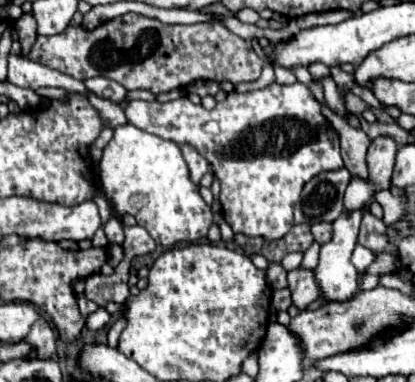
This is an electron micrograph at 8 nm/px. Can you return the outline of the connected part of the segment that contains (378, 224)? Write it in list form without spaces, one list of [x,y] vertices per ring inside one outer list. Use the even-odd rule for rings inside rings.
[[[370,211],[364,213],[360,233],[358,233],[358,245],[372,249],[374,253],[392,253],[396,255],[396,245],[388,243],[386,239],[386,225],[382,219],[376,219]]]

